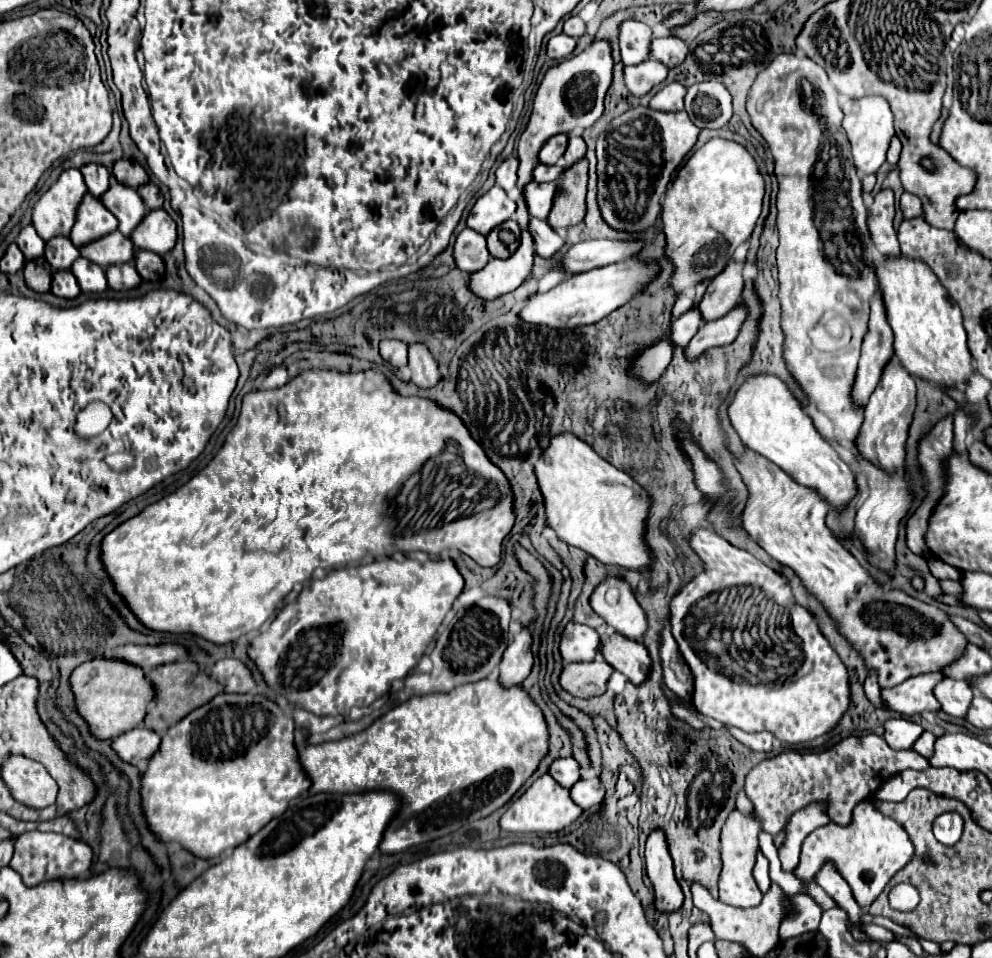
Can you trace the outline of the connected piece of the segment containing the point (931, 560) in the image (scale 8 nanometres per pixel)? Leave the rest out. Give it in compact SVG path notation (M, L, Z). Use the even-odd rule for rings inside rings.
M928 555L926 561L928 561L928 567L930 567L930 573L936 579L952 579L952 581L956 581L956 577L960 577L958 569L952 569L952 565L944 565L944 561L940 561L938 557Z

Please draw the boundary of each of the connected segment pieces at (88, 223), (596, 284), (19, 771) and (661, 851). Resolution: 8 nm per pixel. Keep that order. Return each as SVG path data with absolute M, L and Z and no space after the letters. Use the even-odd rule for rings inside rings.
M86 193L80 201L80 207L76 211L76 223L72 227L70 239L76 247L96 239L96 237L104 237L106 233L112 233L118 229L118 221L116 217L104 207L104 203Z
M626 259L622 263L614 263L608 267L590 269L584 273L576 273L560 281L556 287L552 287L546 293L534 293L528 297L528 303L520 309L518 317L526 323L534 325L546 325L552 329L572 329L580 325L590 325L606 315L610 315L614 309L622 307L630 297L642 291L642 287L652 281L658 275L658 269L652 265L646 265L644 261Z
M12 755L2 769L2 777L12 797L28 807L42 809L56 801L56 783L48 777L48 771L32 759Z
M660 829L646 841L646 871L654 887L654 907L660 913L672 913L682 907L682 889L674 877L674 865L668 857L668 845Z

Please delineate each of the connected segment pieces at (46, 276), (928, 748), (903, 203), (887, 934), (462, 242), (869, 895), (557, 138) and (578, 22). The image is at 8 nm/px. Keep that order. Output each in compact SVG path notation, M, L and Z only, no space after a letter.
M38 257L38 259L32 259L32 261L26 261L24 269L24 279L26 279L26 285L34 291L40 291L40 293L46 293L50 291L50 281L52 281L52 267L48 265L48 261L44 261L44 257Z
M924 731L918 739L916 739L916 743L912 745L912 749L916 751L916 753L920 753L922 757L930 757L932 755L932 745L934 745L934 735L932 733L928 733L928 731Z
M906 191L901 195L900 208L905 219L923 216L924 214L921 200Z
M866 923L862 931L866 931L872 939L888 939L888 941L892 941L892 939L894 939L894 933L892 933L890 929L886 929L886 927L880 927L880 925Z
M464 229L454 243L454 263L460 271L474 273L482 269L490 261L490 253L486 249L486 237L474 233L472 229Z
M870 799L862 801L854 809L854 819L848 827L840 827L836 823L824 825L814 829L802 843L800 863L794 871L796 877L802 881L814 881L816 869L824 861L836 863L836 869L840 869L842 877L848 881L854 899L860 907L868 909L872 901L882 893L882 889L888 885L890 877L894 877L896 871L900 871L910 859L914 857L914 845L904 831L902 825L898 825L894 819L882 815Z
M564 133L550 137L550 139L544 143L544 147L540 149L538 161L544 163L544 165L556 165L558 159L564 155L566 145L568 145L568 137L566 137Z
M572 15L564 21L564 33L570 37L580 37L584 33L584 21L578 15Z

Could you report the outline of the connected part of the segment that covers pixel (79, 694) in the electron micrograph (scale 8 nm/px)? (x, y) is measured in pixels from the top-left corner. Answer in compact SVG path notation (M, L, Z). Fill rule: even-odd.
M106 657L82 663L72 671L68 681L74 693L76 711L88 723L90 735L100 741L116 739L120 733L138 727L144 721L148 701L152 701L152 685L144 681L142 669L132 669L132 665L108 661Z

